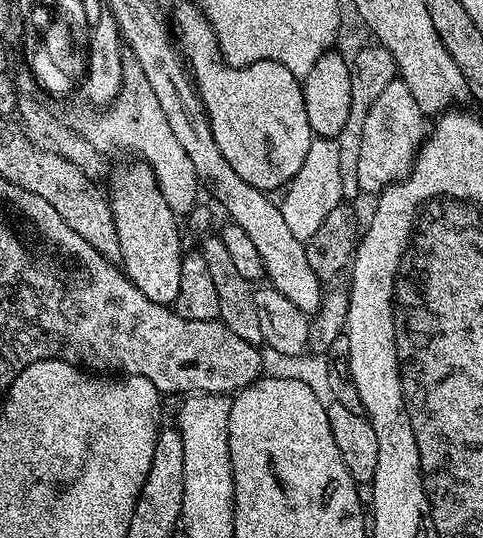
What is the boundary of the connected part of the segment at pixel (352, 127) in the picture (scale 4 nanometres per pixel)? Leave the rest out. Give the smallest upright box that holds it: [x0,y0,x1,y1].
[337,44,398,202]

